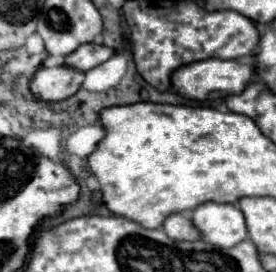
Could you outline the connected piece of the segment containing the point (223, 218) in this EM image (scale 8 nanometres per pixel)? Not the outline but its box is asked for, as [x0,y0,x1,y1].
[191,202,247,248]

